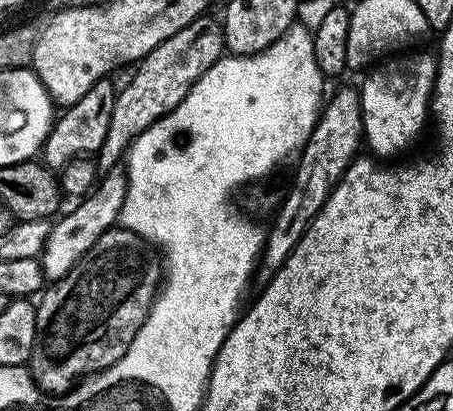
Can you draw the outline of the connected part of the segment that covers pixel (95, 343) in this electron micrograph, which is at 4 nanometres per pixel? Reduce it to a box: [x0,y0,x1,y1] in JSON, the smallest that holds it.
[28,227,164,393]

